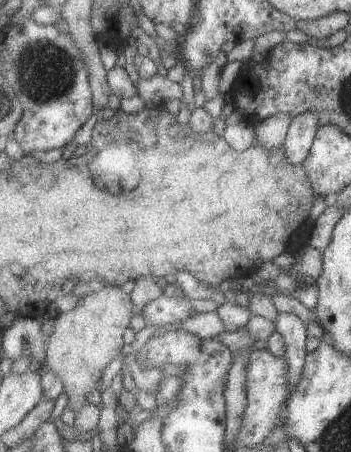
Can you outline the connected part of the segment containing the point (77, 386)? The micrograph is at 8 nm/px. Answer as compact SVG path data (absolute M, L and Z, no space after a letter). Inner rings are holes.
M105 284L98 293L85 294L76 309L61 312L55 321L56 328L51 335L46 370L63 378L65 394L69 398L68 407L76 414L91 401L97 401L99 382L105 368L123 354L127 343L125 334L138 306L133 296L121 287Z

